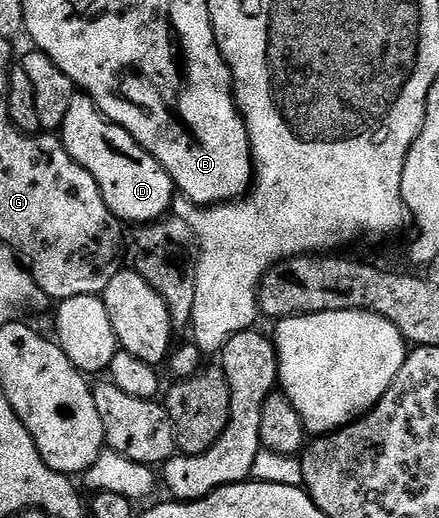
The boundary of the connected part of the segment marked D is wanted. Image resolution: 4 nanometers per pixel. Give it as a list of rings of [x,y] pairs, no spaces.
[[[78,96],[73,99],[64,116],[60,127],[60,144],[66,150],[66,155],[92,176],[96,180],[98,190],[102,193],[102,199],[106,205],[107,211],[114,214],[122,222],[134,222],[133,224],[154,224],[159,221],[158,218],[170,206],[170,190],[172,194],[172,179],[153,158],[141,156],[137,158],[134,154],[129,154],[126,150],[121,150],[114,141],[120,135],[119,127],[109,123],[98,112],[97,106],[85,97]]]

